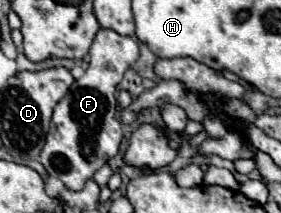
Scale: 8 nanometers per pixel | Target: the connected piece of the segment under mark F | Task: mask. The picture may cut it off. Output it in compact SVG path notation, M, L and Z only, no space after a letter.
M100 28L92 48L90 66L82 78L78 78L70 92L56 104L46 144L40 152L40 162L50 176L60 178L66 188L82 190L84 182L94 176L98 168L114 158L122 144L122 124L116 110L116 86L124 72L138 60L138 44L130 36L120 36L114 30Z

